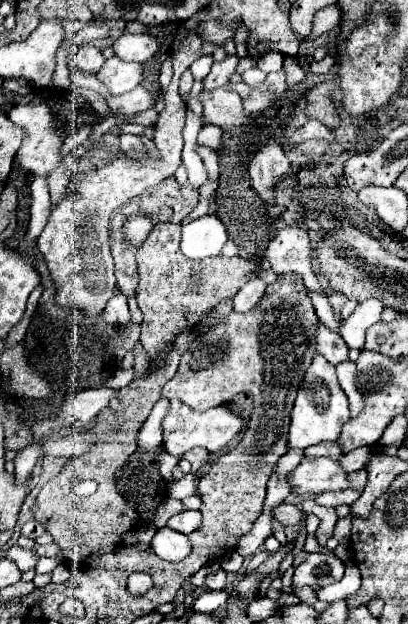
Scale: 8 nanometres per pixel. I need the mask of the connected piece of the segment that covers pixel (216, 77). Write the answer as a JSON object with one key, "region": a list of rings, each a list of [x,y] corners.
{"region":[[[232,54],[232,56],[226,56],[226,58],[220,60],[220,62],[214,62],[210,74],[204,78],[204,88],[206,88],[206,90],[214,90],[214,88],[218,88],[218,86],[228,84],[230,74],[232,74],[232,72],[236,70],[236,66],[238,66],[238,60],[240,60],[240,58],[238,58],[236,54]]]}

